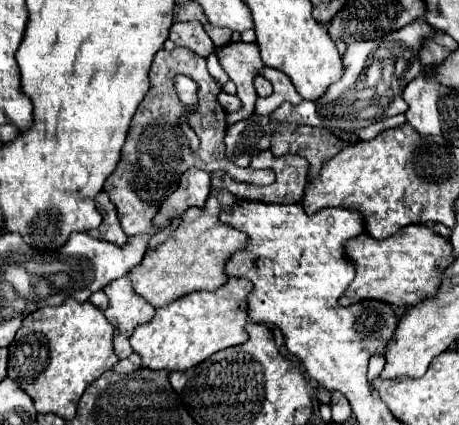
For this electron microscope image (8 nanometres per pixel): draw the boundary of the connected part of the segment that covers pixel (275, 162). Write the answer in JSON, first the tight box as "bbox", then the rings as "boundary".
{"bbox":[228,151,310,203],"boundary":[[[258,151],[252,161],[252,169],[272,169],[276,173],[276,183],[268,187],[248,185],[238,181],[228,181],[228,191],[238,199],[262,201],[262,203],[298,203],[304,193],[310,163],[300,155],[274,157],[270,151]]]}

